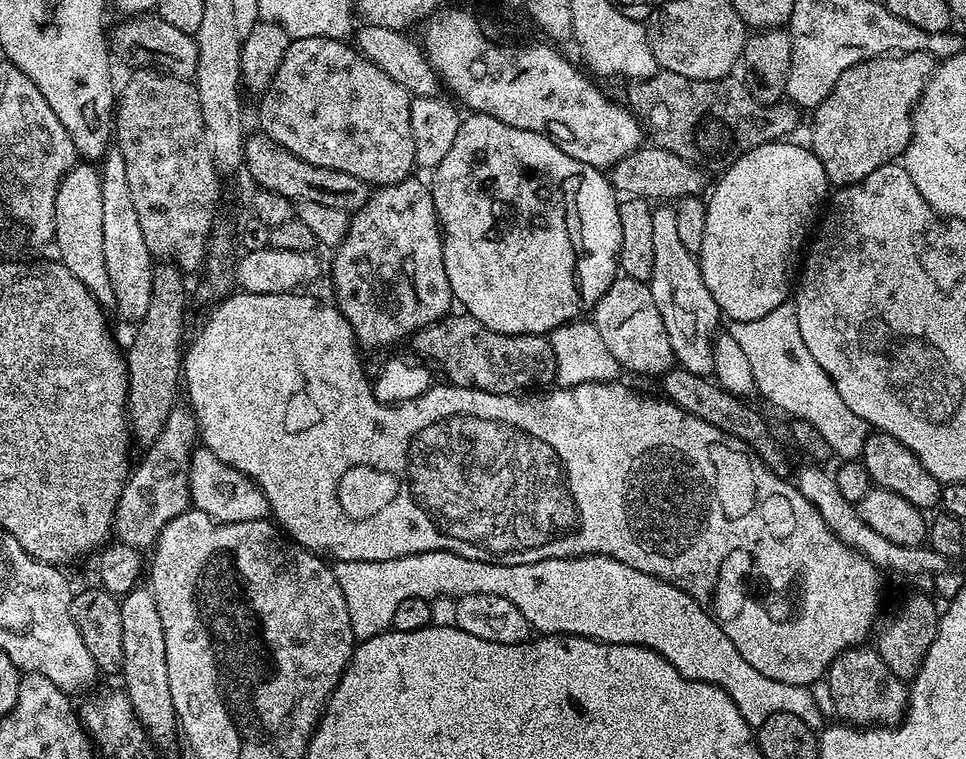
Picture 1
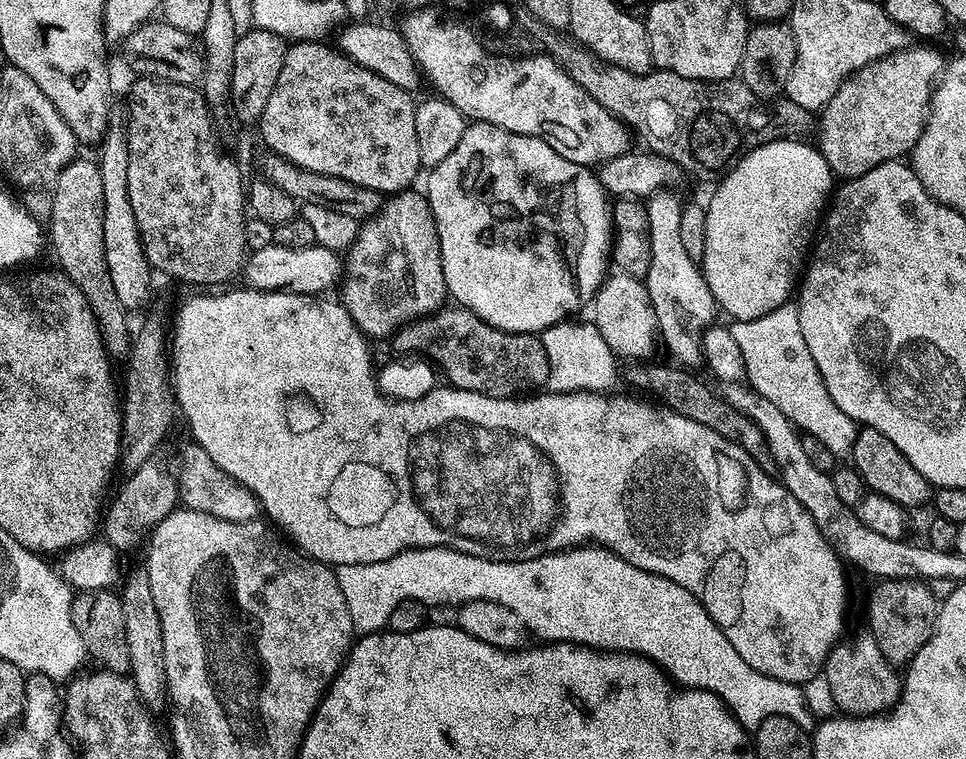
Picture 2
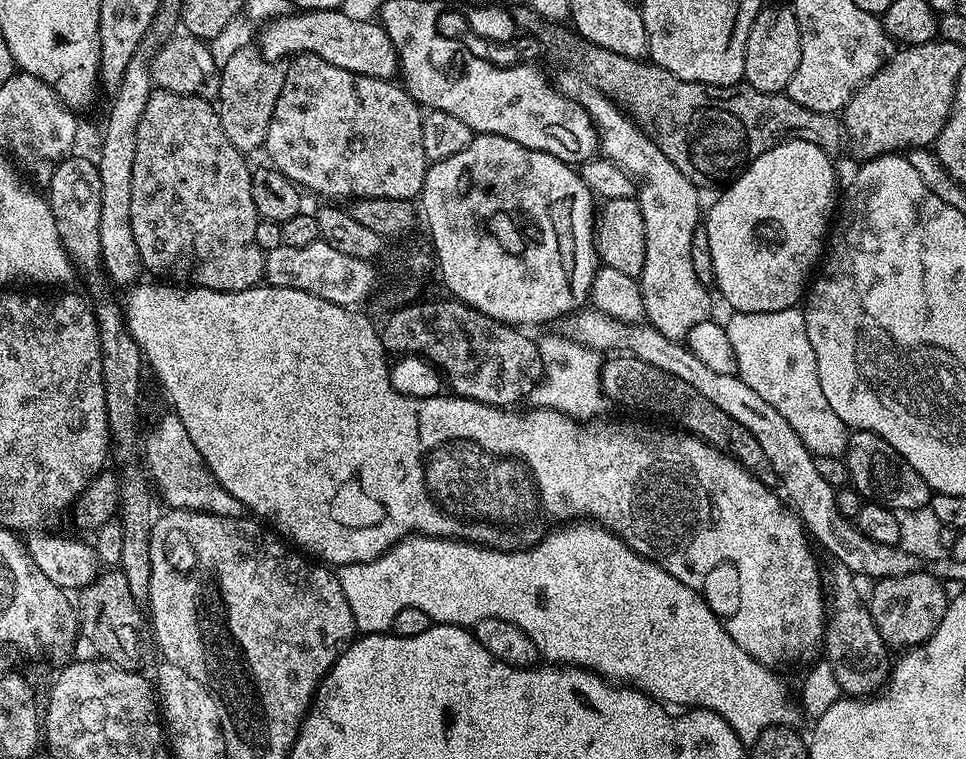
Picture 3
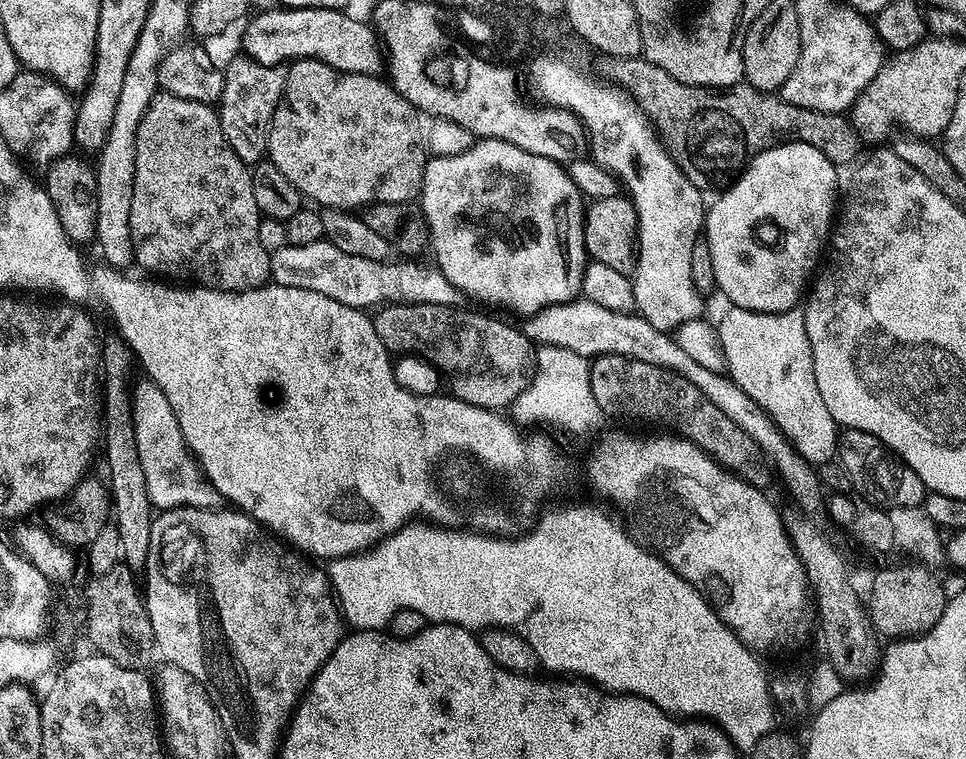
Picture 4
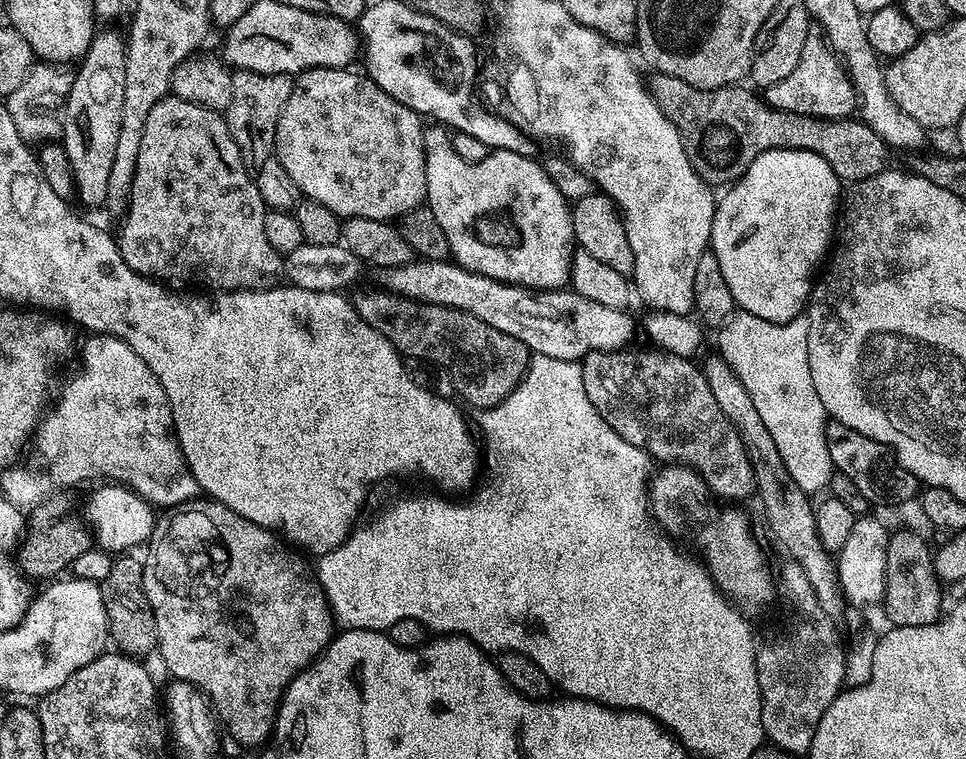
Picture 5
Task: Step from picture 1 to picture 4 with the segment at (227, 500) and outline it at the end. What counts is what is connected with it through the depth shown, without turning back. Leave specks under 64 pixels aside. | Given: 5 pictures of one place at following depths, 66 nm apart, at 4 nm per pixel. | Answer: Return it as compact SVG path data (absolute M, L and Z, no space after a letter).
M141 379L140 385L131 389L132 422L134 438L138 446L138 458L142 462L142 474L146 474L148 500L153 509L169 508L220 508L220 492L210 483L204 471L196 463L188 444L180 436L178 418L166 402L166 394L152 380Z

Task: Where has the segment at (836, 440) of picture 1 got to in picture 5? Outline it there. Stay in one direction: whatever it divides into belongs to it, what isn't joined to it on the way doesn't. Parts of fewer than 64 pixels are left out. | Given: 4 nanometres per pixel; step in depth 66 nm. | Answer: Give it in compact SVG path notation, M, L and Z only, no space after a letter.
M737 311L731 318L723 321L720 332L720 355L727 362L736 377L742 382L742 386L746 388L746 394L750 394L754 406L758 409L758 414L762 414L762 422L766 422L766 428L770 430L770 434L774 438L774 446L778 446L778 454L782 454L782 462L786 462L786 466L790 470L790 474L794 478L794 482L798 482L798 486L803 492L815 494L816 491L827 489L828 480L834 471L832 459L830 458L830 450L828 449L828 433L826 431L826 413L822 406L822 398L818 398L818 390L814 390L814 378L810 378L810 362L808 361L808 318L807 315L801 314L795 316L790 322L785 324L775 324L774 322L766 322L762 318L758 318L749 312Z

